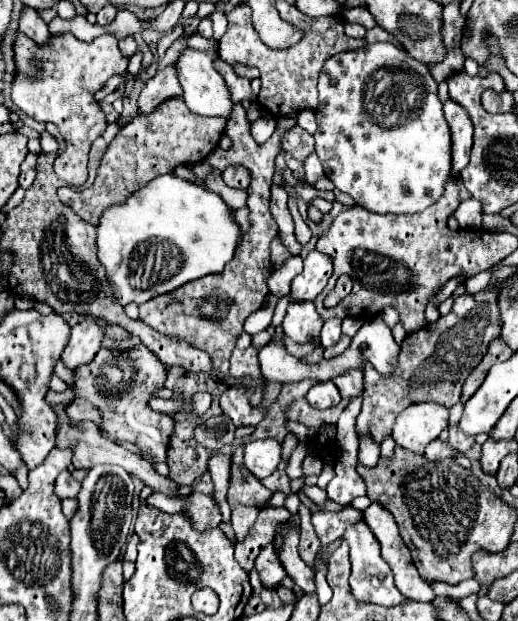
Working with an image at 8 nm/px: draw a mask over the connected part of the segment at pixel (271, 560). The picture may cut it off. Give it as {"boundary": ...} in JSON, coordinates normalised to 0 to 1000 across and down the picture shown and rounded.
{"boundary":[[[517,876],[517,879],[498,892],[498,899],[494,899],[494,905],[490,905],[490,915],[494,915],[498,928],[502,928],[502,937],[506,937],[510,944],[517,944],[517,947],[541,940],[541,937],[548,934],[548,928],[552,928],[552,918],[544,915],[544,908],[541,908],[541,902],[537,902],[525,876]]]}

